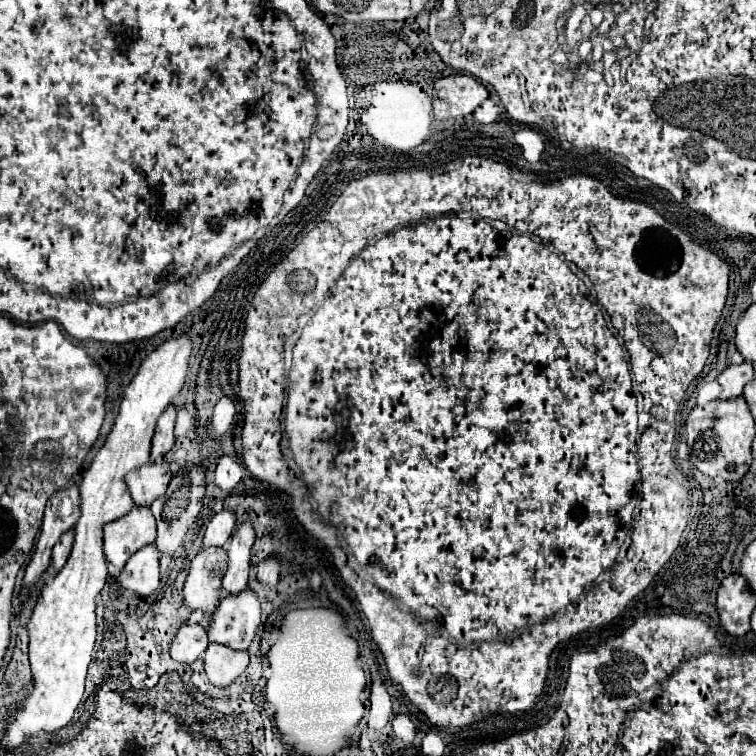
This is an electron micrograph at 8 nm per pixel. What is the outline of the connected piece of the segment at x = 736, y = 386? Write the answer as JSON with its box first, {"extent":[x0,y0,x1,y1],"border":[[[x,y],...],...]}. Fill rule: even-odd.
{"extent":[718,362,754,400],"border":[[[744,362],[740,366],[726,366],[724,372],[718,374],[718,384],[722,386],[722,392],[720,392],[720,400],[730,400],[730,398],[738,398],[742,396],[742,388],[746,382],[750,382],[754,376],[754,370],[752,370],[752,364],[750,362]]]}

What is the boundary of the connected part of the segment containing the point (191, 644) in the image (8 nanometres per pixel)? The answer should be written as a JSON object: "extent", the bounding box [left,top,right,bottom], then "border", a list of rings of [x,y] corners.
{"extent":[170,624,208,664],"border":[[[182,624],[170,646],[170,656],[180,664],[194,662],[208,646],[208,636],[198,624]]]}

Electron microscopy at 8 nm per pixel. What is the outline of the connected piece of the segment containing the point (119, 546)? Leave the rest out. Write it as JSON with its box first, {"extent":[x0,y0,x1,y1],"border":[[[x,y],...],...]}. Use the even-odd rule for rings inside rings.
{"extent":[104,506,156,570],"border":[[[134,506],[130,514],[104,526],[104,554],[118,570],[140,548],[156,540],[156,522],[150,508]]]}

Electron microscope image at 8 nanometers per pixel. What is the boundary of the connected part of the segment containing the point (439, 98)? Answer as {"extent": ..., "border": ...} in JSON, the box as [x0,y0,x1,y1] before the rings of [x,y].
{"extent":[434,74,488,120],"border":[[[450,74],[434,84],[434,116],[436,120],[464,118],[472,114],[486,98],[488,90],[476,78],[466,74]]]}

